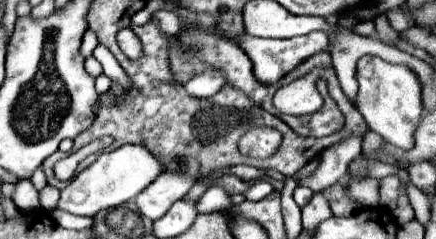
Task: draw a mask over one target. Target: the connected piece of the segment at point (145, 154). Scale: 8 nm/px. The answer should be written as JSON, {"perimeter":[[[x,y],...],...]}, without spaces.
{"perimeter":[[[124,144],[108,154],[100,154],[92,166],[82,170],[64,190],[58,208],[78,216],[94,216],[100,210],[118,208],[134,200],[150,182],[164,172],[164,164],[142,144]]]}

